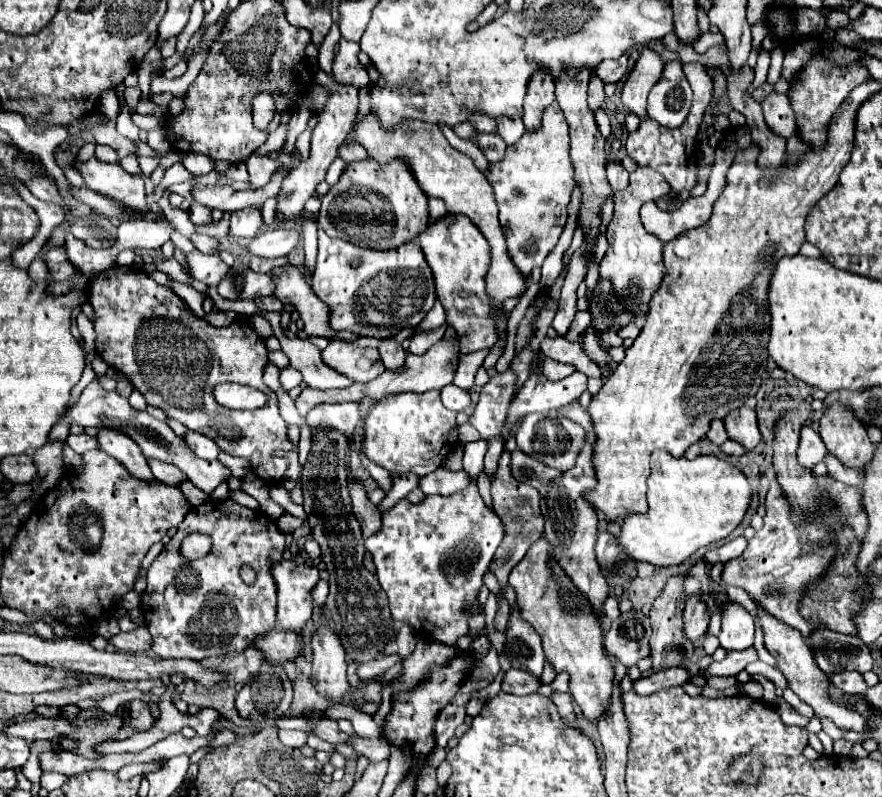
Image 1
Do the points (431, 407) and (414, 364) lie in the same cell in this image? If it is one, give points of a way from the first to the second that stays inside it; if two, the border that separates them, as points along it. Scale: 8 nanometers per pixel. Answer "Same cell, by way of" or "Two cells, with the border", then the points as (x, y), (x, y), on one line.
Two cells, with the border (376, 402), (382, 401), (383, 399), (385, 399), (385, 397), (388, 396), (396, 396), (397, 393), (426, 393), (430, 390), (440, 390)

